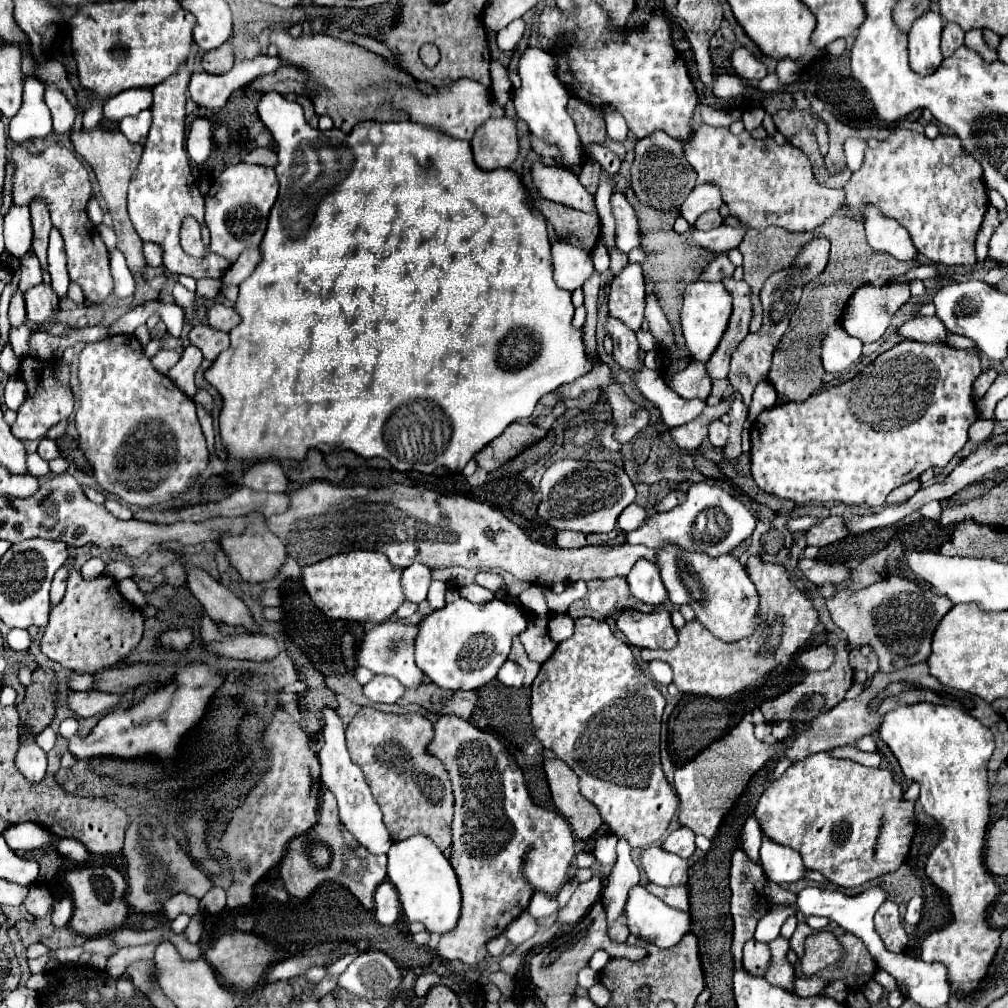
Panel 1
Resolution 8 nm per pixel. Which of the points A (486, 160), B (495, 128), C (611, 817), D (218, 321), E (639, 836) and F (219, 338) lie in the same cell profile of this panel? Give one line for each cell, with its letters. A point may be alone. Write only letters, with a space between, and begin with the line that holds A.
A B
C E
D
F

